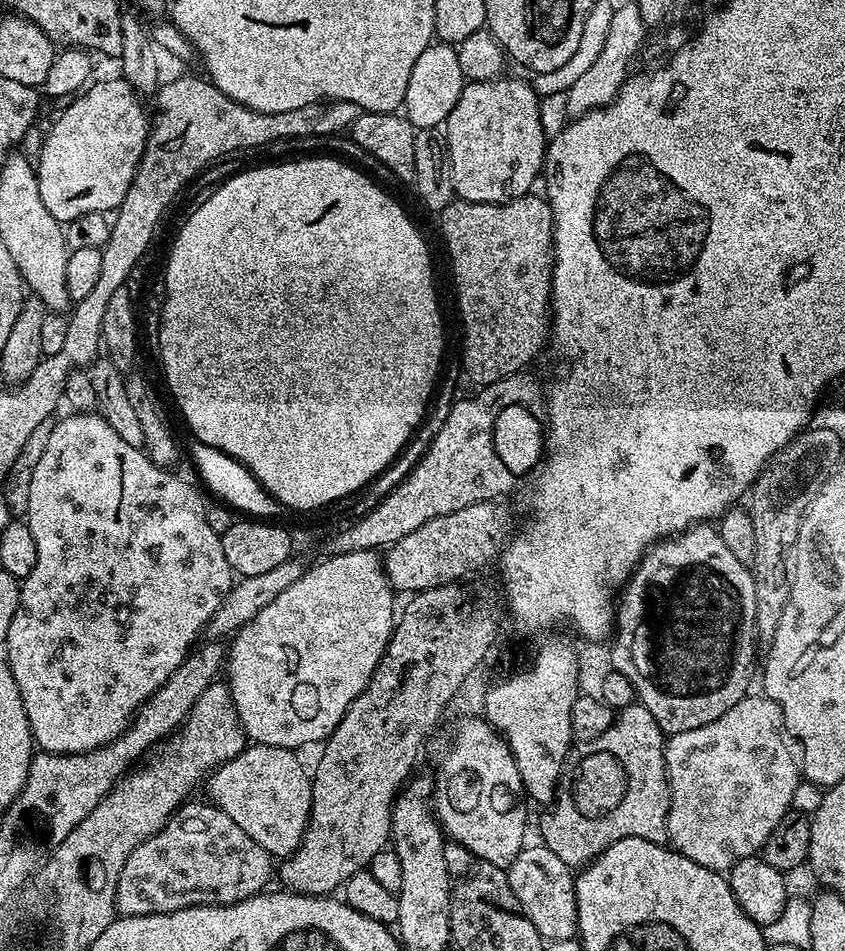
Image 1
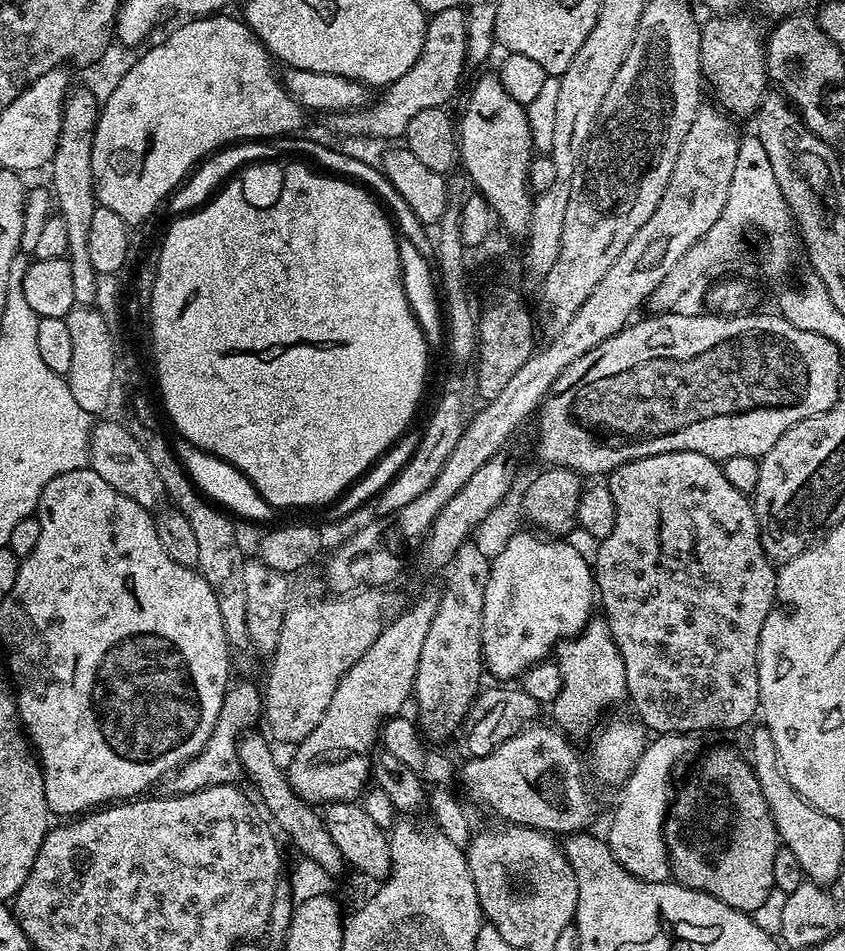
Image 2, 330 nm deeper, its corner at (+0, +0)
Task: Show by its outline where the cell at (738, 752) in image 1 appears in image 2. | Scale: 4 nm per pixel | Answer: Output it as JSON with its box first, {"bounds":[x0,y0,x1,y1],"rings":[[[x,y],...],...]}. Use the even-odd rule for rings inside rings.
{"bounds":[606,734,688,882],"rings":[[[660,734],[649,739],[644,753],[636,759],[634,770],[619,789],[620,801],[612,812],[606,839],[616,861],[643,880],[662,882],[670,876],[668,848],[664,845],[664,821],[669,819],[670,801],[674,795],[672,771],[687,754],[688,740],[684,734]]]}

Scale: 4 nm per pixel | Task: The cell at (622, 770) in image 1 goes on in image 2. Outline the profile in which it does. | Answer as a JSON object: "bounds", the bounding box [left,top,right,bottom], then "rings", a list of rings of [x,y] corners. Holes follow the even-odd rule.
{"bounds":[550,618,627,737],"rings":[[[603,618],[589,620],[588,625],[577,636],[569,636],[567,640],[560,641],[554,649],[554,664],[560,670],[560,693],[550,704],[550,710],[556,719],[553,720],[555,727],[563,730],[569,737],[584,736],[592,727],[595,729],[600,712],[627,697],[626,666],[610,634],[610,626]]]}

